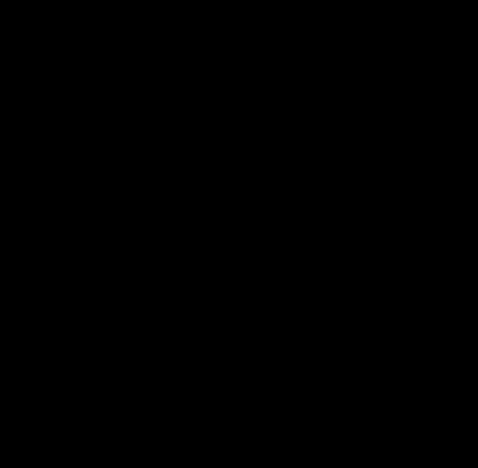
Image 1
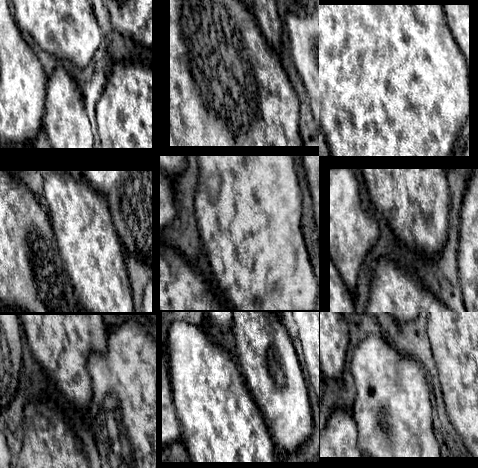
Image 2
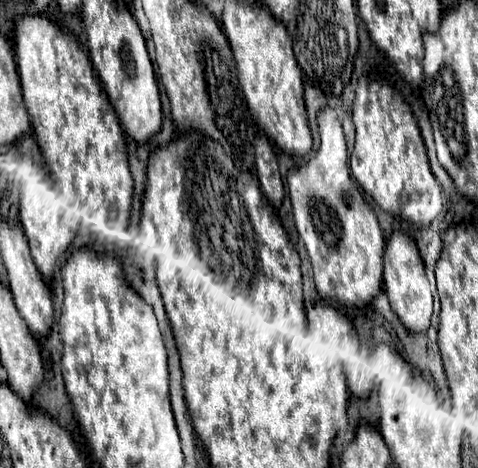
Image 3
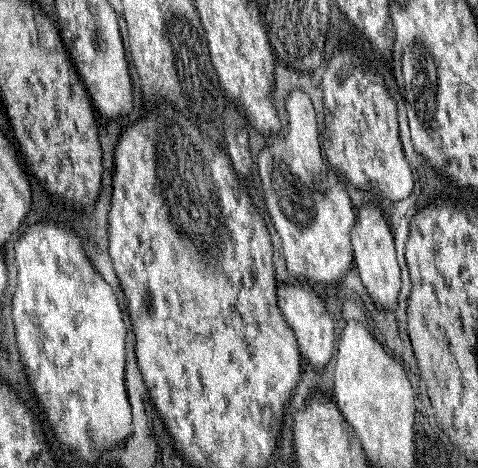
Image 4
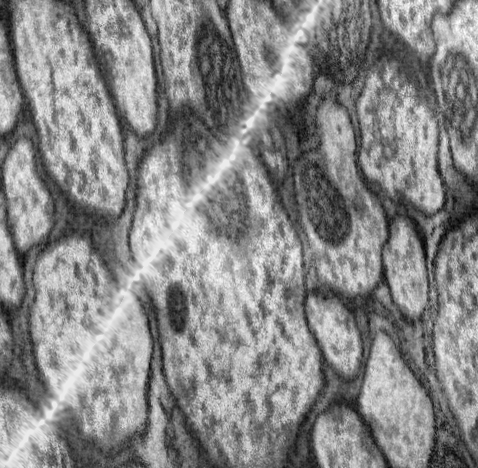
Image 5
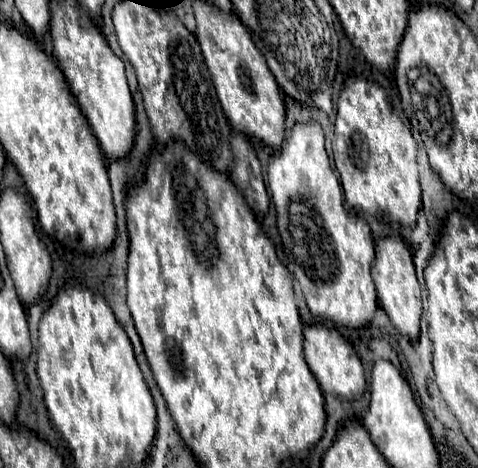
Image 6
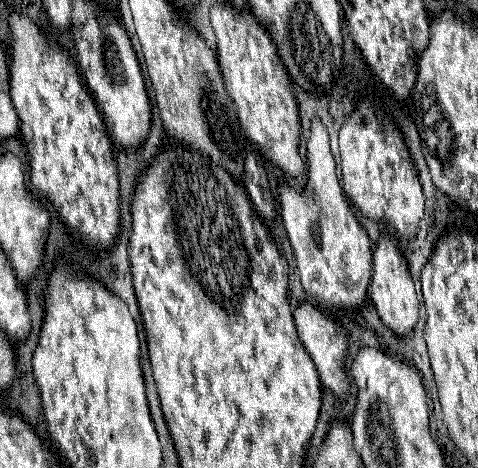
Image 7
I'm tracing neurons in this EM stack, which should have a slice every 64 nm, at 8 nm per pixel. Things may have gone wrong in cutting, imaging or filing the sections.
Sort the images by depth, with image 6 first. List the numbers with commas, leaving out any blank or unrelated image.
6, 5, 4, 3, 2, 7

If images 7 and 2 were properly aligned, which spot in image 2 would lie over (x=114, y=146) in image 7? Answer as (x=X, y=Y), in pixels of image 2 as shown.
(x=276, y=452)

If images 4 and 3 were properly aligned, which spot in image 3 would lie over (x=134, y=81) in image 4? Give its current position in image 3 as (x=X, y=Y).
(x=164, y=103)

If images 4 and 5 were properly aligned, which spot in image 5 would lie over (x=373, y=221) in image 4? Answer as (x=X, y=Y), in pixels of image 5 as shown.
(x=404, y=236)

